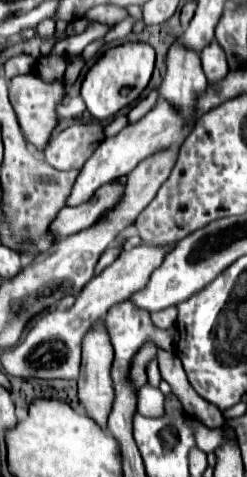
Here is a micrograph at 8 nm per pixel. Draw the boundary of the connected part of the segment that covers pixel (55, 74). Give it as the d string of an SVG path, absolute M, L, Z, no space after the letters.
M48 54L48 56L44 56L44 64L40 58L40 62L36 66L36 74L44 82L60 80L64 76L64 70L66 70L66 58L62 54Z

